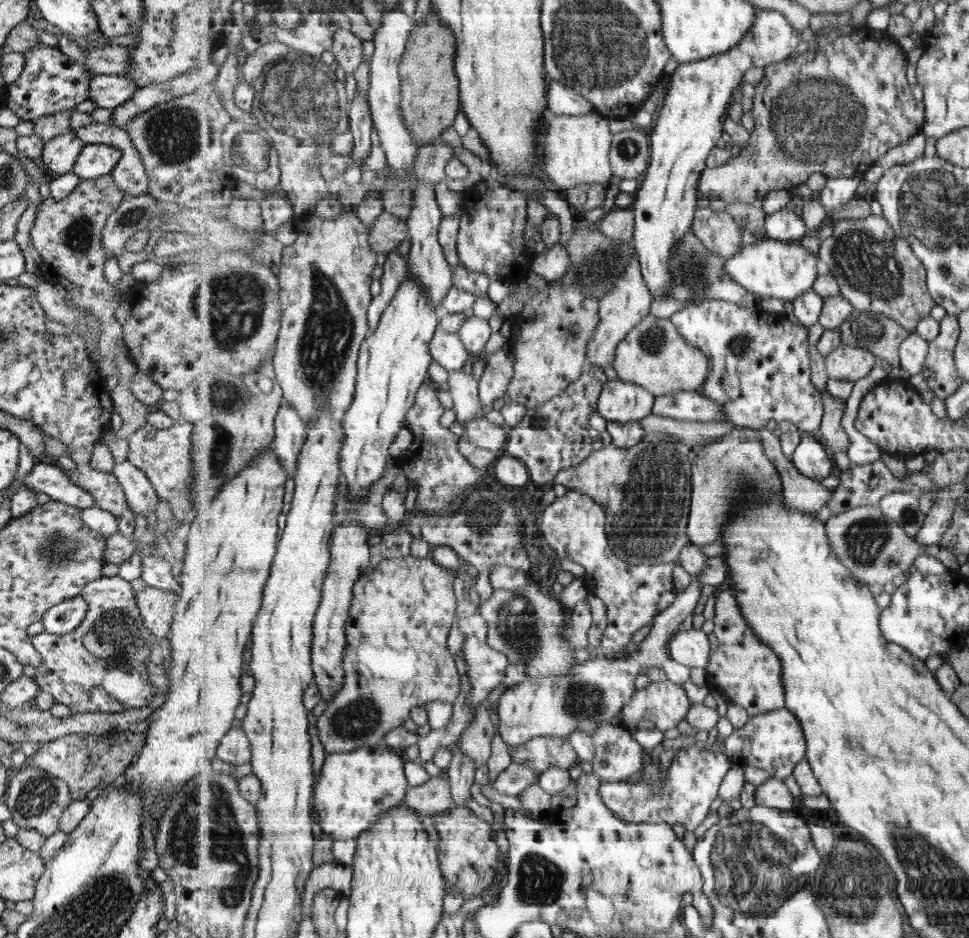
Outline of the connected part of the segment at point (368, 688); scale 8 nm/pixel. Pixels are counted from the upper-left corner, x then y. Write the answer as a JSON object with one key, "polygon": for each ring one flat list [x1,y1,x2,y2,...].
{"polygon":[[411,554,397,559,383,558,377,567,365,572,356,582,353,606,346,622,345,686,335,700,328,704,322,716,316,718,319,740,326,754,382,746,387,734,395,728,401,728,403,720,410,718,413,708,426,709,427,704,435,700,454,703,458,699,461,676,447,644,457,612,453,582,454,571,431,557,419,559]]}

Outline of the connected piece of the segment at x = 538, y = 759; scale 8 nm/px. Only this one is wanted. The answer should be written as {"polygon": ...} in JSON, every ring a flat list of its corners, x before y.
{"polygon":[[567,737,533,738,517,750,510,750,510,756,511,762,534,768,539,776,552,766,569,769,580,761,580,756]]}

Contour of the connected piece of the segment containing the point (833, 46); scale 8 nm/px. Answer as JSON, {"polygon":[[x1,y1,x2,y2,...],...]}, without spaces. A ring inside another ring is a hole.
{"polygon":[[861,28,853,31,850,35,832,37,823,45,819,51,805,51,791,60,773,63,764,68,764,75,761,81,755,86,753,107,751,114,756,120,755,130,751,133,750,143,741,148,739,154,729,159,727,164,717,168,707,167,699,179,699,199,721,199,727,204,746,204,751,207,758,207,773,190,794,190,800,184,806,184,807,178,815,172,831,178,860,178,886,154,887,151,899,146,902,142,909,140,912,136,923,132,926,123,926,106,923,102,917,102,911,86,907,82,907,55,897,43,897,39,891,37,887,31]]}

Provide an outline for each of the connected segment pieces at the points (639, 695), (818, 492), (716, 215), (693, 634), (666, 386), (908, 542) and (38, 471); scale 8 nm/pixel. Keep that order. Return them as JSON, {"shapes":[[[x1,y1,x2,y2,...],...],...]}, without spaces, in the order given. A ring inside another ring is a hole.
{"shapes":[[[667,679,649,683,634,693,622,711,624,725,637,728,639,720,651,720,659,731,667,732,686,719,693,704,679,684]],[[762,429,760,438,767,456,777,466,783,479,783,507,816,513,830,502,833,490,798,471,792,459,784,455,780,436,775,436,775,432,771,430]],[[698,208,693,224,693,231,711,253,731,260,745,246,741,240,741,227,736,215,727,210,715,212,713,208]],[[703,630,678,631,668,644,670,657,686,668,707,669,710,664,710,636]],[[649,315,616,350,613,364,617,378,638,384,656,397,681,390,702,390,710,375,710,360,698,348,689,345,671,319]],[[879,505,857,507,830,516,826,531,832,551,857,580,867,585,883,585,897,576,907,576,915,559,925,552,925,547,909,536,903,526,887,518]],[[36,462,31,471,24,477,17,477,16,484,33,490,36,494,43,493,49,496,51,501,57,501,78,509,89,508,94,505,92,496,83,488,75,486,65,471]]]}

